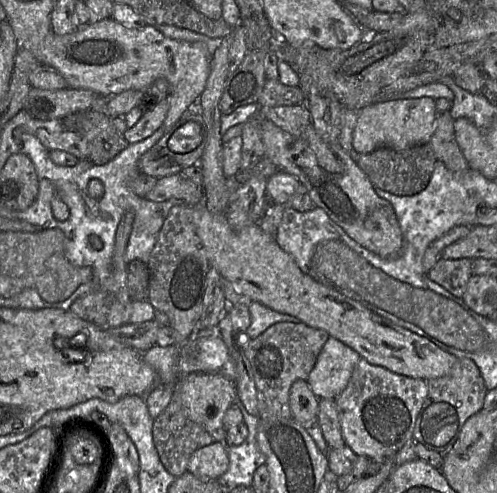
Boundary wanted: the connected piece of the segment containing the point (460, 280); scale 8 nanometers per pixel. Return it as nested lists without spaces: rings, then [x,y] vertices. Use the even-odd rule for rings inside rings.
[[[440,258],[427,274],[430,280],[442,286],[455,297],[461,298],[472,275],[472,259]]]

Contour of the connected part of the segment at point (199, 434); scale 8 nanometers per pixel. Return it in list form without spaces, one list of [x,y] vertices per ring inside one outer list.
[[[179,379],[167,407],[154,419],[153,442],[165,469],[175,477],[187,471],[191,455],[199,448],[210,445],[215,440],[200,424],[190,420],[184,413],[179,391]]]

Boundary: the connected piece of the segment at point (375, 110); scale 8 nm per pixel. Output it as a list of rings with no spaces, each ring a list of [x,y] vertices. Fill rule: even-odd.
[[[432,97],[398,98],[374,103],[358,111],[353,148],[358,154],[366,154],[380,147],[402,151],[427,144],[434,133],[436,118],[436,101]]]

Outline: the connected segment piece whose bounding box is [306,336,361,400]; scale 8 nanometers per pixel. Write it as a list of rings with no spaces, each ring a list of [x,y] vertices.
[[[330,336],[306,382],[319,400],[335,400],[348,385],[360,359],[355,350]]]

